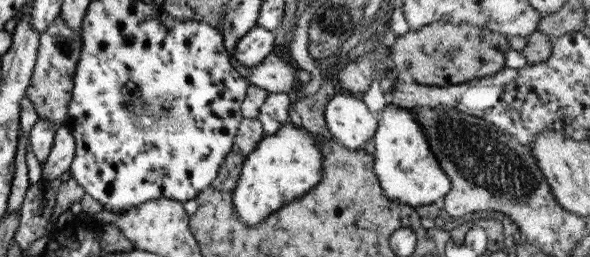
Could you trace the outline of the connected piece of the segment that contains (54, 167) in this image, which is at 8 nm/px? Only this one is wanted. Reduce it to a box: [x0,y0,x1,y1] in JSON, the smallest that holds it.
[42,124,75,180]

